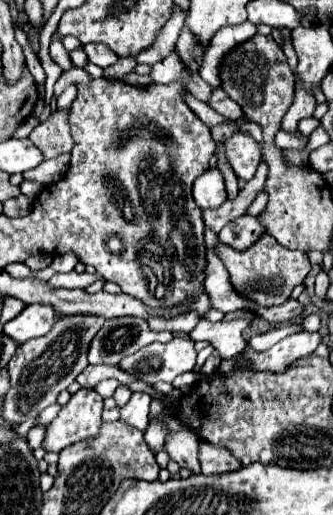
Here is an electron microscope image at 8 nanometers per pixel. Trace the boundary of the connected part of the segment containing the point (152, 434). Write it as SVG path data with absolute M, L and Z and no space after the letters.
M151 419L147 431L145 431L145 441L151 447L153 453L163 451L163 443L165 443L165 435L167 435L167 427L165 423L159 423L155 419Z

